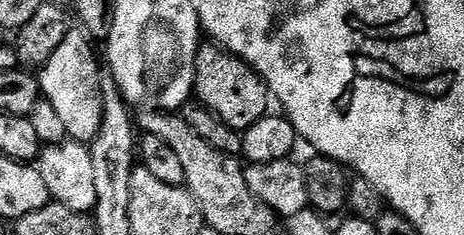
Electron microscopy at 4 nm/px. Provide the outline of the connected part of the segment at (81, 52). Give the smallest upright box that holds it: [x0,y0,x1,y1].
[38,29,102,145]

